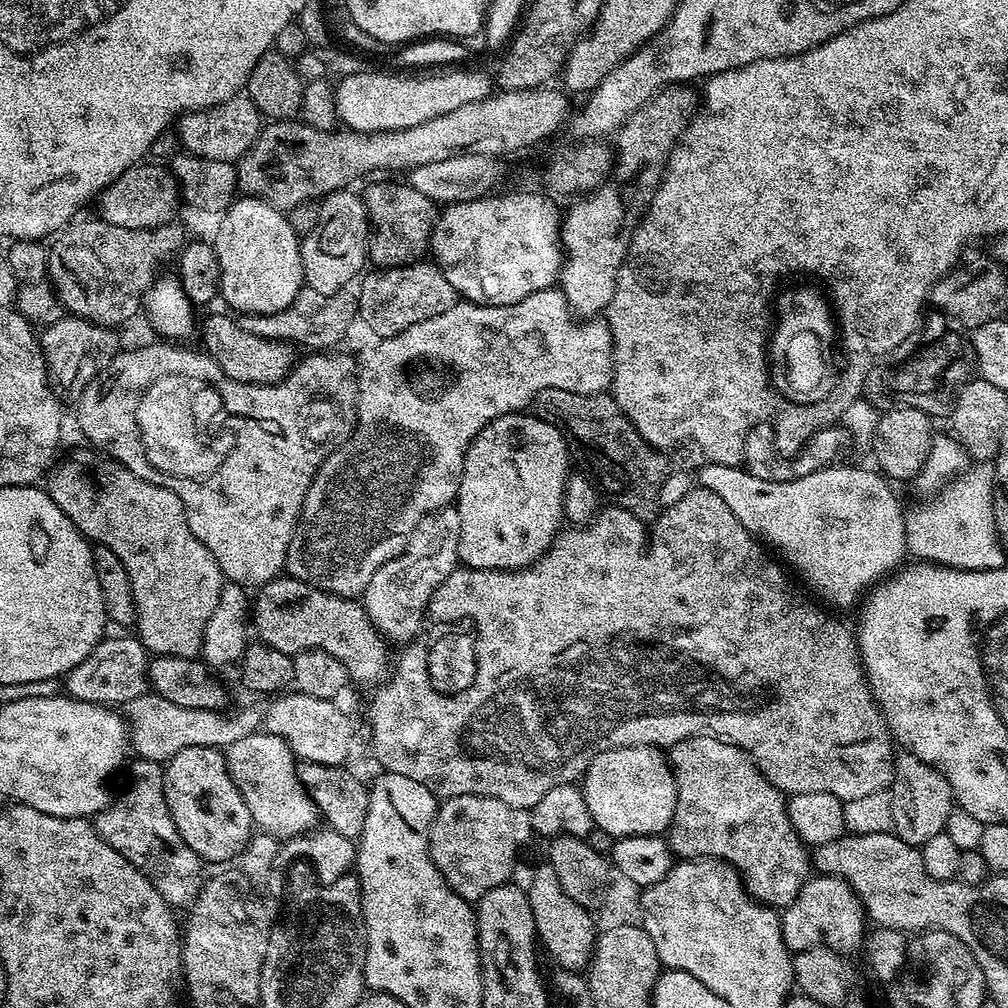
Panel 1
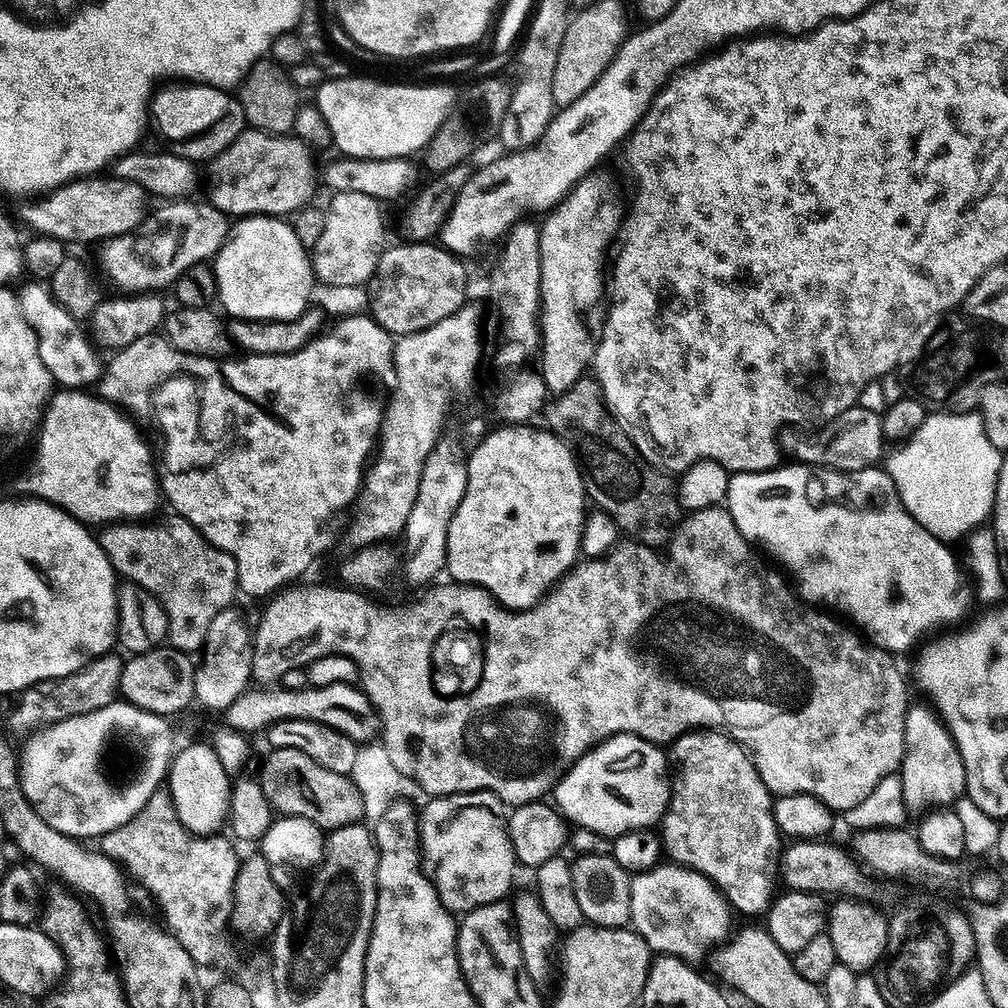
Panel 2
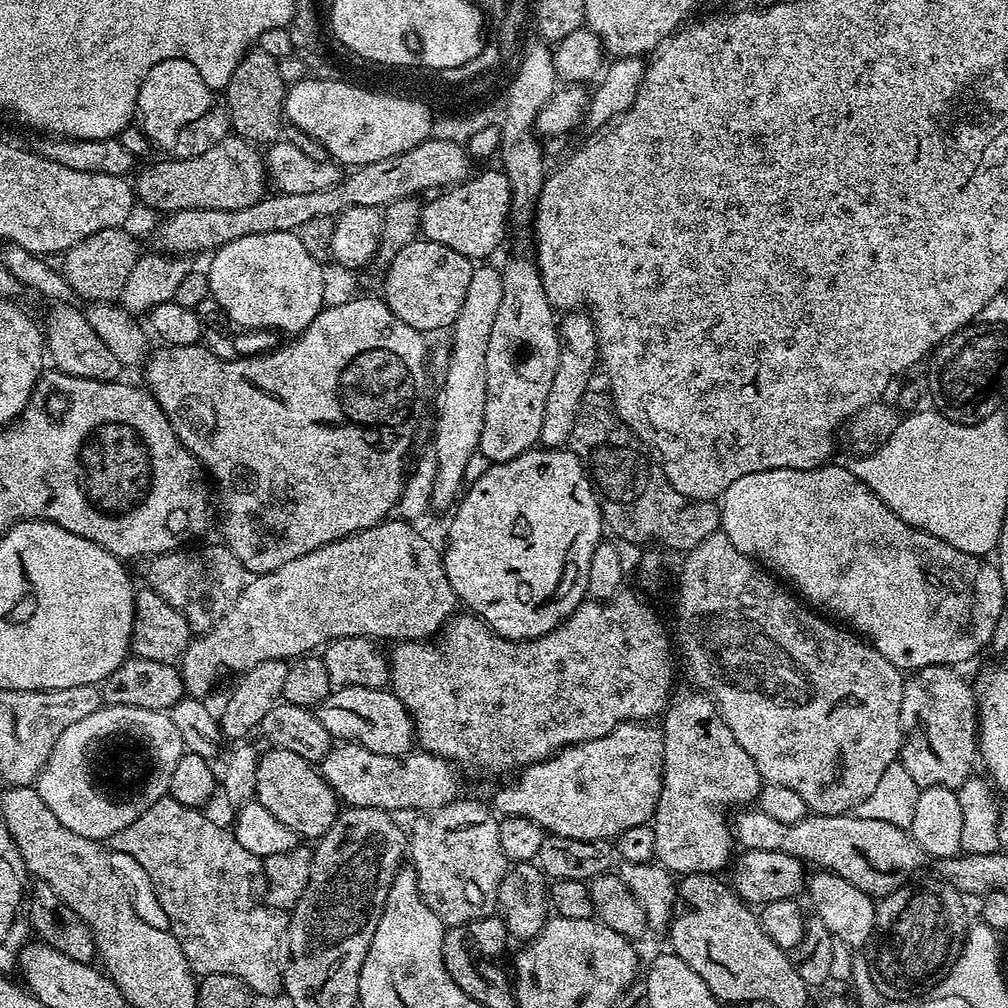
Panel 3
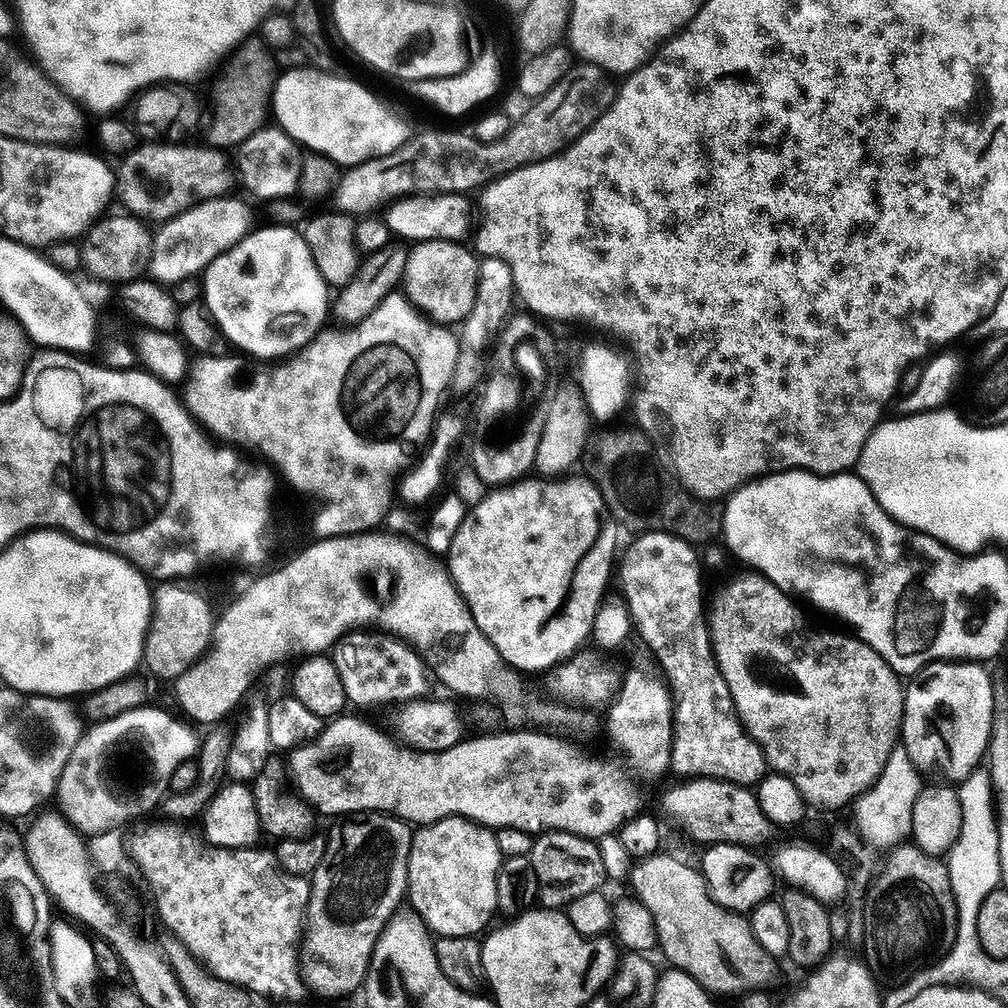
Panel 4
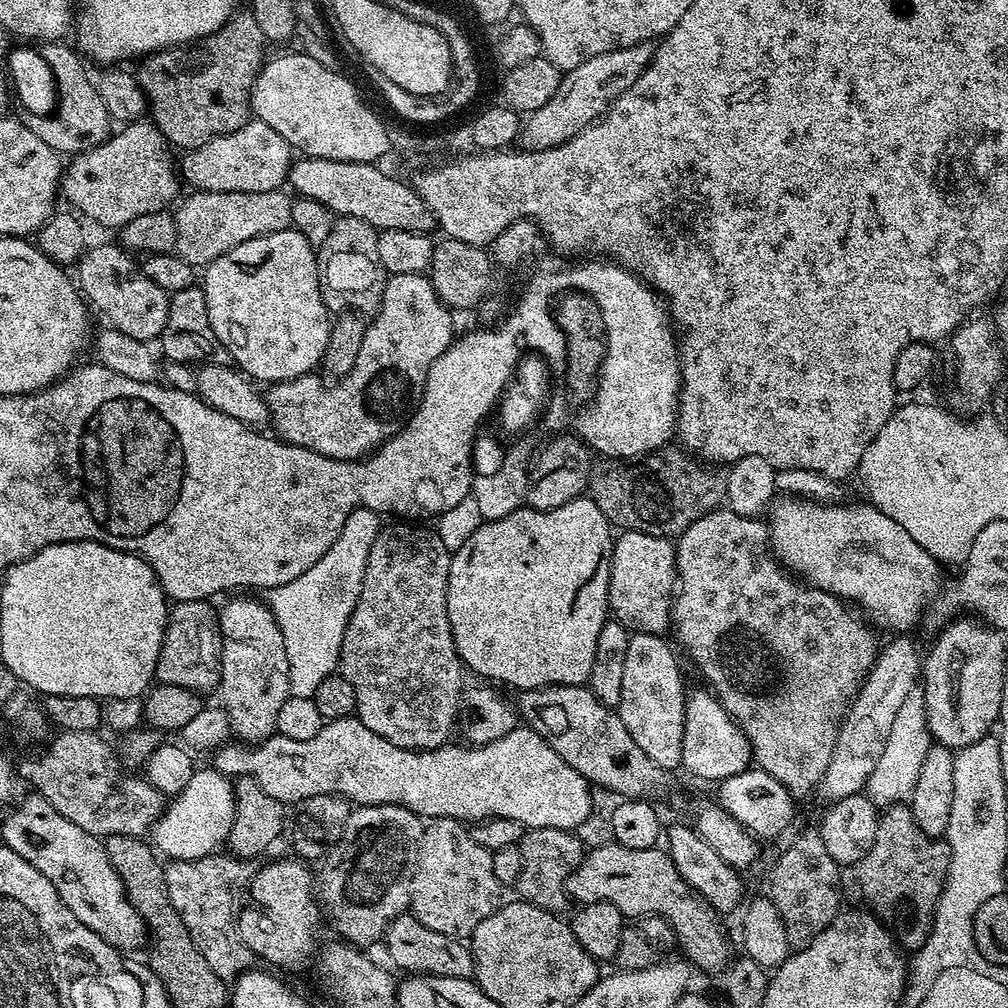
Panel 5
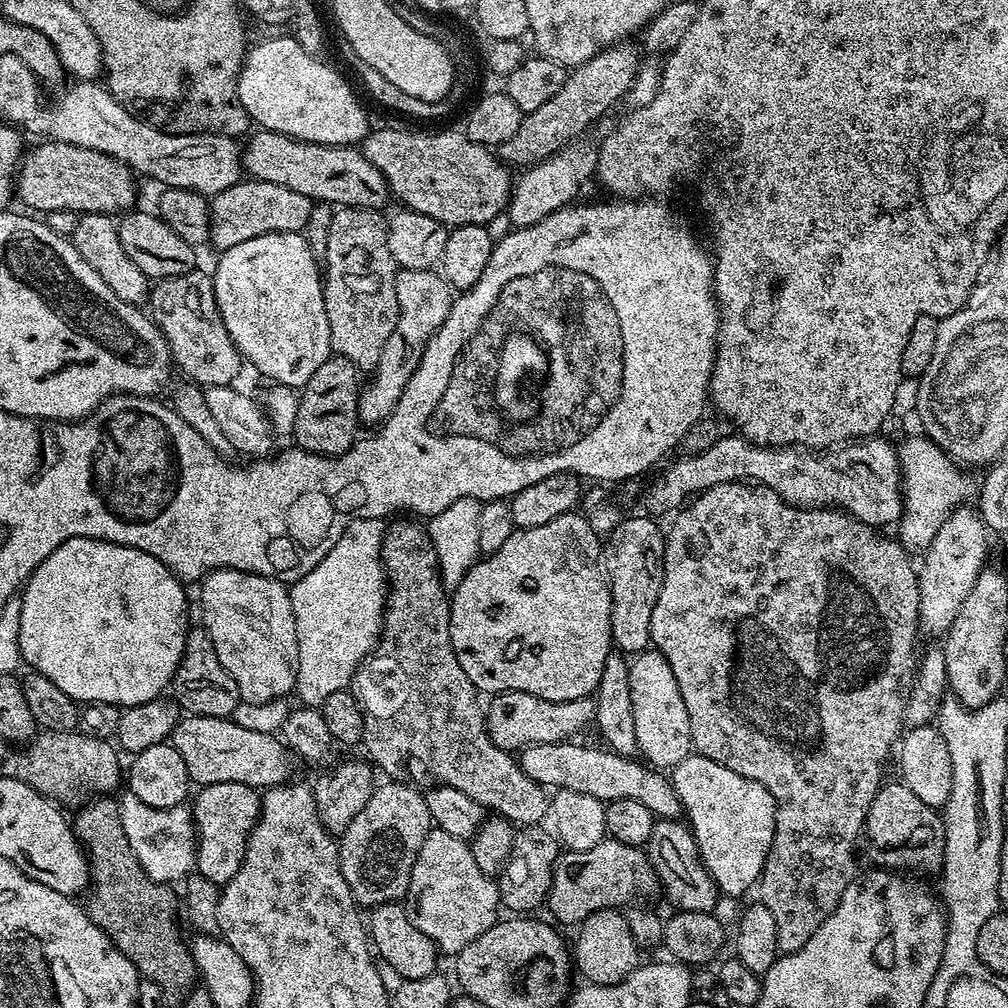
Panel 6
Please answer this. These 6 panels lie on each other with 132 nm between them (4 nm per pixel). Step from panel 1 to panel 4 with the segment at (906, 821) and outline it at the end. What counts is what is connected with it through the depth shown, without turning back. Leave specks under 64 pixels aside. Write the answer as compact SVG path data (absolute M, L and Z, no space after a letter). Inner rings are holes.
M937 662L926 665L923 670L916 673L907 681L904 690L904 720L900 723L900 734L902 735L902 747L910 754L910 758L915 762L917 768L927 770L927 768L938 768L945 772L947 779L952 782L959 782L977 771L981 767L988 750L988 740L992 737L992 719L994 718L994 676L987 672L985 665L980 662Z

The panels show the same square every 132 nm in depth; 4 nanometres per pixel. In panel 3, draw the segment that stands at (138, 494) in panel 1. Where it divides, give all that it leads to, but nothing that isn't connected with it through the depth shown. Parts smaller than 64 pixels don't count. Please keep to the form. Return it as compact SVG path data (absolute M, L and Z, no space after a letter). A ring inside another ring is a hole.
M223 543L208 544L205 548L185 546L175 552L153 556L144 568L143 583L153 588L174 610L178 610L192 627L193 633L203 634L223 618L226 610L238 602L242 590L248 585L250 573L242 566L230 549Z

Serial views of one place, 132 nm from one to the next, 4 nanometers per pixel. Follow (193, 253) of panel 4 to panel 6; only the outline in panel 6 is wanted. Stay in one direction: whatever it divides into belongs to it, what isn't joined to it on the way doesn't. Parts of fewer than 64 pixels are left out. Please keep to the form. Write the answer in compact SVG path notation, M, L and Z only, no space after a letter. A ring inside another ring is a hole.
M251 178L222 190L210 200L210 244L216 250L238 246L238 242L250 242L262 234L275 232L303 233L306 222L310 222L310 212L314 201L306 194L286 190L286 186L274 186L274 182L262 182Z

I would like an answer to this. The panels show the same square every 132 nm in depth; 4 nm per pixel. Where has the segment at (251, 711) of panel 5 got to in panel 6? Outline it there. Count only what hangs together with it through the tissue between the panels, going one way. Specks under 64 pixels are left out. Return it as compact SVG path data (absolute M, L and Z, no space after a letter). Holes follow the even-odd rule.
M218 568L199 581L200 608L204 611L202 628L217 652L218 661L237 683L241 701L268 703L287 697L298 678L298 630L294 626L294 606L289 585L283 580L259 576L233 568Z

